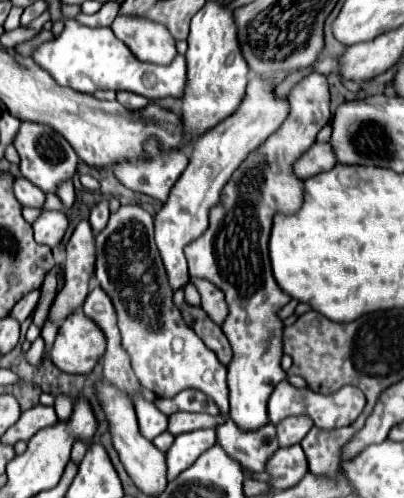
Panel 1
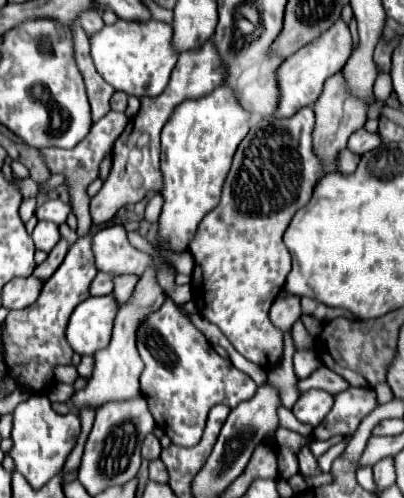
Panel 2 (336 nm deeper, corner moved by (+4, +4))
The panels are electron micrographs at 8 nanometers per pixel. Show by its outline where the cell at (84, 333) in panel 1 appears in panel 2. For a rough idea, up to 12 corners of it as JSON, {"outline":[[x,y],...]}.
{"outline":[[81,302],[65,338],[79,356],[107,348],[117,302]]}

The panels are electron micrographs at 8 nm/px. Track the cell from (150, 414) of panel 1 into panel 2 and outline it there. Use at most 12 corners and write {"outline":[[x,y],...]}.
{"outline":[[161,458],[149,462],[149,478],[167,482],[167,468]]}

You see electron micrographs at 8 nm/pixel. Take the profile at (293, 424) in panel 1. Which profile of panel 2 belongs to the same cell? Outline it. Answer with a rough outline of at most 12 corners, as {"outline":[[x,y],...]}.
{"outline":[[323,390],[299,396],[293,414],[299,422],[317,426],[333,406]]}

